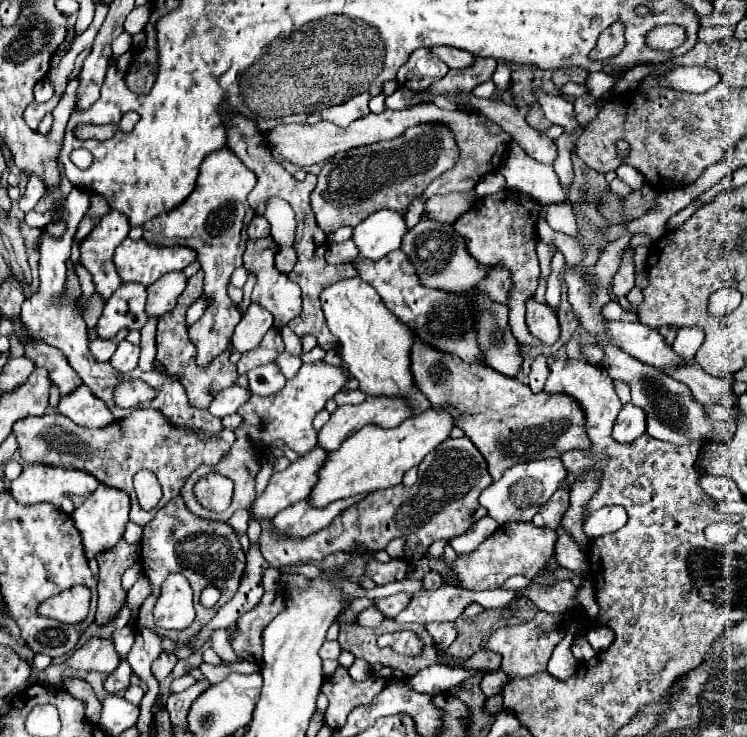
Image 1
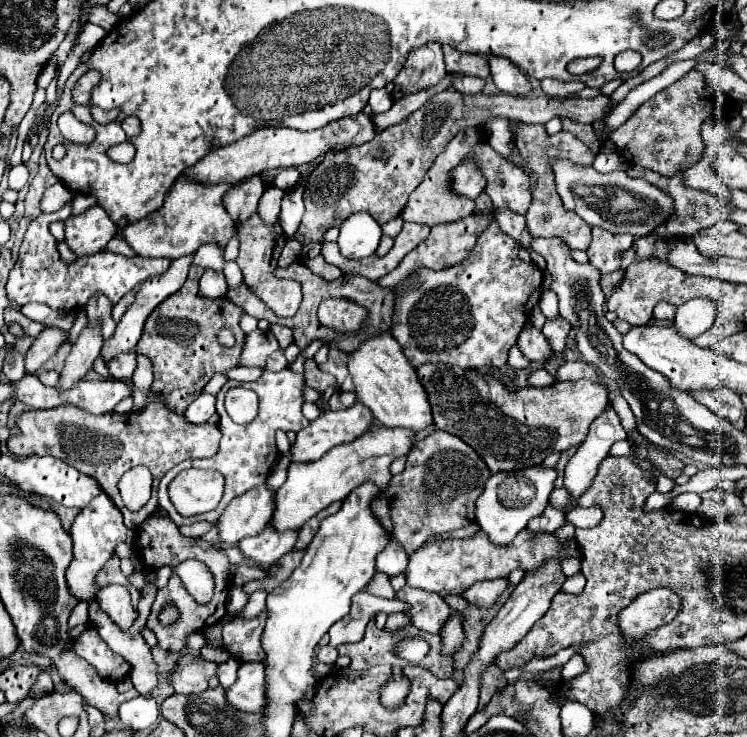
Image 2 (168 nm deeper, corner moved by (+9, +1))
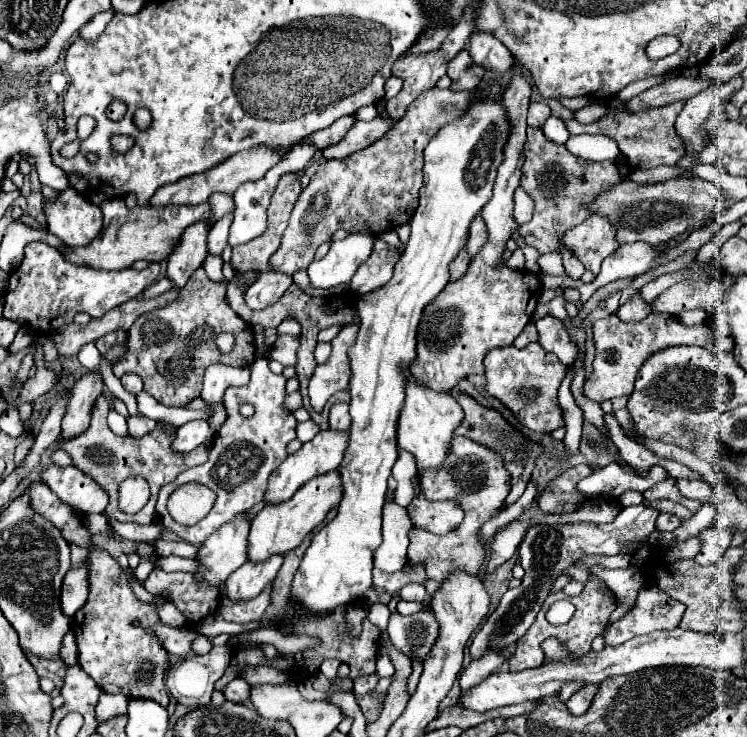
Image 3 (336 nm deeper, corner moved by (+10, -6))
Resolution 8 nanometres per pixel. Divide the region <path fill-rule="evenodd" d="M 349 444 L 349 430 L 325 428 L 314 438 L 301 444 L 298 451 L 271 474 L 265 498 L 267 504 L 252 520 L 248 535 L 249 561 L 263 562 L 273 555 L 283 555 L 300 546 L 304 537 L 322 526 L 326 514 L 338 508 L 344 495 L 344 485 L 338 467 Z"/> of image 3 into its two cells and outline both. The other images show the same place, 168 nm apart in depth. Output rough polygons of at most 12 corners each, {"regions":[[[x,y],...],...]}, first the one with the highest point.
{"regions":[[[320,430],[271,474],[263,500],[288,500],[337,470],[349,430]],[[340,471],[313,476],[252,520],[249,561],[300,546],[338,508]]]}

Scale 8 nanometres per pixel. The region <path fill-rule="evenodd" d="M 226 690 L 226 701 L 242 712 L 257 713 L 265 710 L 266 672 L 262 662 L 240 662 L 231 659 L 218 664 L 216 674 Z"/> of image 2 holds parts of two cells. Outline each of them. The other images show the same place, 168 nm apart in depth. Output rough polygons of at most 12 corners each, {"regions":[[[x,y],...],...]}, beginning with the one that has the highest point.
{"regions":[[[238,659],[218,664],[216,677],[225,690],[237,682]],[[242,662],[226,701],[242,712],[265,710],[262,662]]]}

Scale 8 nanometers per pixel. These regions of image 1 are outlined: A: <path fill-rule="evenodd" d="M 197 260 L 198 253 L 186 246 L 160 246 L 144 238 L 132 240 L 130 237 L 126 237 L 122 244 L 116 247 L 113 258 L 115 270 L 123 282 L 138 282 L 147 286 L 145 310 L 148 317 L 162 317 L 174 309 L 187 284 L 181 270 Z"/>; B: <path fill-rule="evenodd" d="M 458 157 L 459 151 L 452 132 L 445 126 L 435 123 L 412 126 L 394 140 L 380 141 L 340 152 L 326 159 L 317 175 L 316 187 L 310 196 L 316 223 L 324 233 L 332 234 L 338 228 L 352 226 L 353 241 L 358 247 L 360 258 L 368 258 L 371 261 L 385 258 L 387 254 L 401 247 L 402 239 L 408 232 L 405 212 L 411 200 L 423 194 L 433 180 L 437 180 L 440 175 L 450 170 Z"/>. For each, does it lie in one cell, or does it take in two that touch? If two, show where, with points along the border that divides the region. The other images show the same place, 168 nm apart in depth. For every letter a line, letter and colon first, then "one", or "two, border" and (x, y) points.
A: two, border (180, 271), (175, 270), (164, 273), (147, 287)
B: two, border (404, 213), (395, 209), (380, 209), (371, 213), (353, 227)

